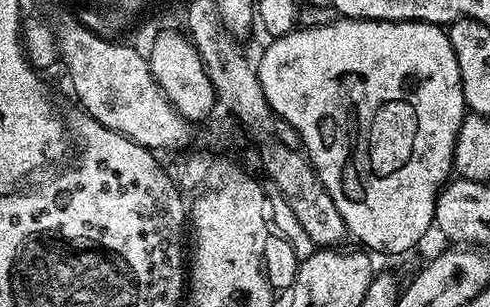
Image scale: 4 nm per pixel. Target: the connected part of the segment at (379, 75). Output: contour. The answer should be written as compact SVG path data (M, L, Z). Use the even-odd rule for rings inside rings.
M342 16L336 20L326 20L324 25L296 27L282 37L272 38L268 42L270 45L261 53L261 62L257 61L255 65L258 81L272 112L298 132L300 148L309 158L319 179L323 179L323 187L327 187L331 199L335 199L335 207L339 207L339 215L343 215L343 223L349 228L349 237L361 244L358 246L374 254L405 253L408 249L415 248L428 235L429 228L434 228L437 196L450 180L453 171L457 136L463 119L467 116L459 75L459 59L455 59L448 32L440 25L426 21L364 21L358 17Z

